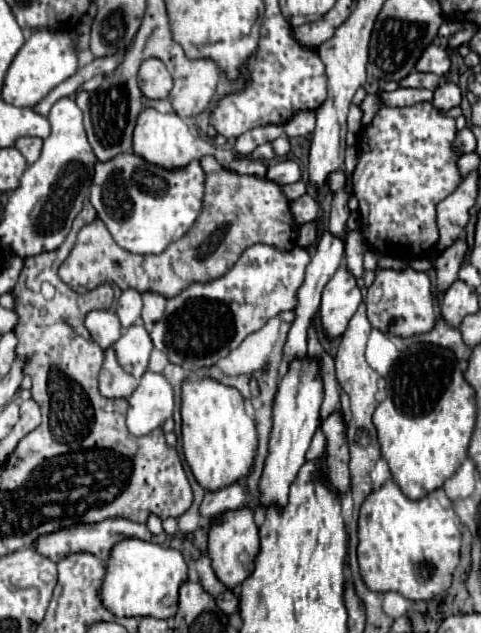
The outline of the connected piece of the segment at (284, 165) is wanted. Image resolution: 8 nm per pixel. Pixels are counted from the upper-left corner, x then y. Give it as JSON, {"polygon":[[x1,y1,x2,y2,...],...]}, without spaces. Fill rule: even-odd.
{"polygon":[[278,160,272,162,268,168,268,180,276,182,276,184,292,184,300,180,300,168,294,160]]}

